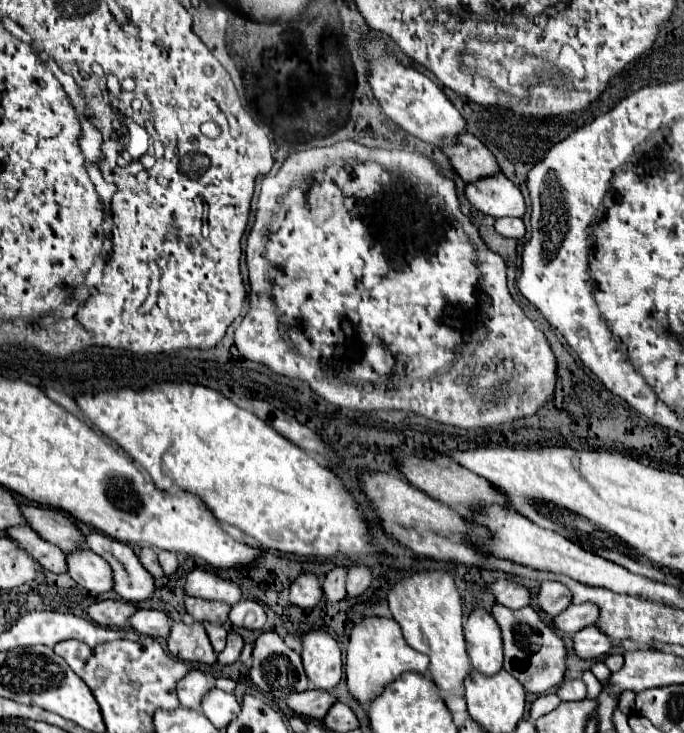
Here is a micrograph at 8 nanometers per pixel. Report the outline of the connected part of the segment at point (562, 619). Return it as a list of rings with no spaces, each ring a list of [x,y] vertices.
[[[580,603],[580,605],[570,605],[566,611],[554,617],[554,627],[562,633],[574,635],[576,631],[594,625],[598,619],[598,607],[592,603]]]

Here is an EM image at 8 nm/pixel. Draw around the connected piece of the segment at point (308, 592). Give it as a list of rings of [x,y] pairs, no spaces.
[[[304,573],[296,577],[290,587],[290,603],[300,609],[312,609],[322,599],[322,585],[314,573]]]

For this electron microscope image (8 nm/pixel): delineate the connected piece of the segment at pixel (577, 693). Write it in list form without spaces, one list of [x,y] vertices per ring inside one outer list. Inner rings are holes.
[[[570,679],[570,681],[564,681],[556,689],[556,693],[562,701],[580,701],[586,697],[586,685],[582,679]]]

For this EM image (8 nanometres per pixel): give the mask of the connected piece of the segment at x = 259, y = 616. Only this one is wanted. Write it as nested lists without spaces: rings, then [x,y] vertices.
[[[242,599],[230,609],[230,623],[234,627],[244,627],[250,631],[260,631],[266,623],[266,613],[264,607],[256,601]]]

